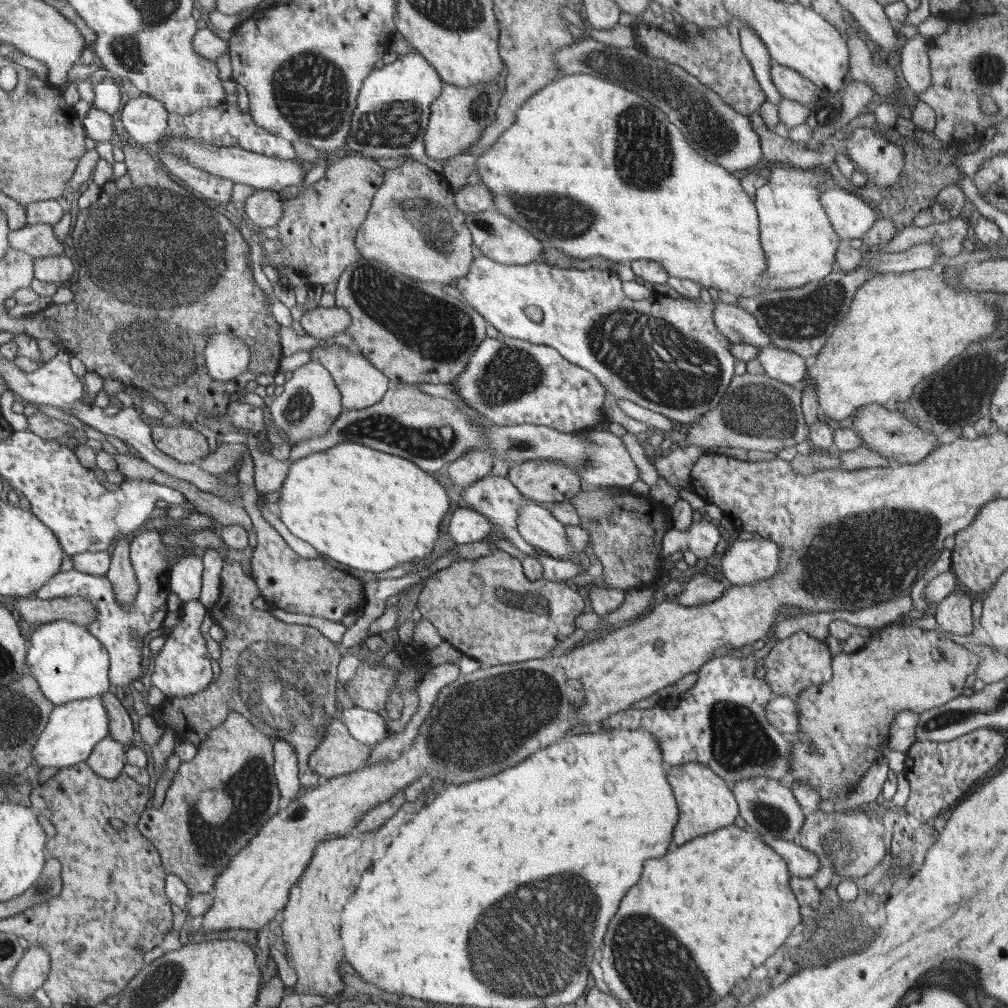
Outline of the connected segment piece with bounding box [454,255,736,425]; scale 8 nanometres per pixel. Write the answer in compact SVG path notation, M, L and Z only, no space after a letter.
M484 255L476 257L468 274L459 278L454 285L466 299L465 302L472 305L472 308L475 308L487 320L487 323L494 326L501 334L557 349L572 364L579 365L580 368L593 373L603 383L604 388L607 388L608 392L612 392L617 399L630 400L630 402L634 402L642 408L658 412L658 414L662 414L670 420L675 420L677 423L695 424L705 412L716 408L720 404L722 396L732 382L734 368L736 368L736 358L730 352L731 341L726 340L726 336L722 336L722 333L714 324L715 300L713 299L711 302L703 302L700 298L698 300L687 299L686 297L676 299L667 295L652 293L650 297L644 300L635 301L623 291L622 279L616 270L605 271L593 268L579 270L569 266L560 266L560 264L548 265L548 263L542 261L524 265L505 265L490 260Z

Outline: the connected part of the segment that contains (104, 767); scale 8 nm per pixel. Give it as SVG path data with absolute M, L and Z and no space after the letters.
M109 734L95 746L95 750L85 760L85 763L100 776L114 780L121 775L126 763L124 744L116 742Z

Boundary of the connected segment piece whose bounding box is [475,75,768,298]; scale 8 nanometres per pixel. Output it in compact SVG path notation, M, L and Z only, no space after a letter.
M564 75L554 82L548 83L520 107L515 114L515 121L499 135L498 140L476 161L475 172L480 172L483 183L491 190L495 209L511 217L516 224L528 229L539 237L544 245L552 246L566 254L566 259L584 260L592 256L604 256L617 263L630 264L637 260L650 260L664 265L670 276L685 278L698 282L704 288L726 290L737 298L750 298L762 294L764 290L757 285L763 279L768 268L767 256L764 255L763 244L758 232L755 197L751 197L736 177L728 169L714 164L701 152L686 144L684 134L668 122L666 114L651 104L645 97L626 86L617 85L613 81L604 80L592 75Z

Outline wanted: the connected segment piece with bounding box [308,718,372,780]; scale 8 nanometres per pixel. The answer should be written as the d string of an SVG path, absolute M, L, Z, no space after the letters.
M338 718L332 721L328 734L308 761L316 773L330 780L366 767L372 749L356 740L342 723Z

